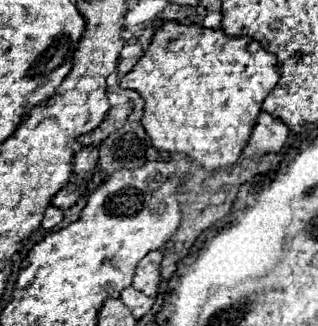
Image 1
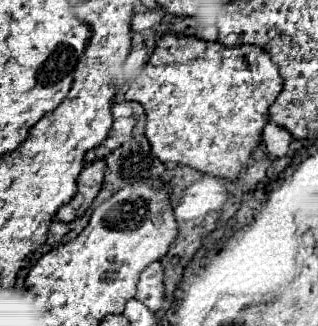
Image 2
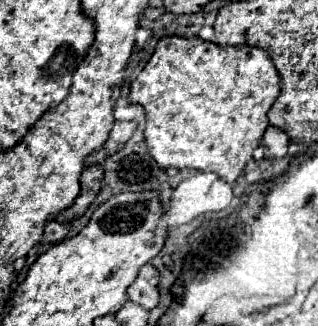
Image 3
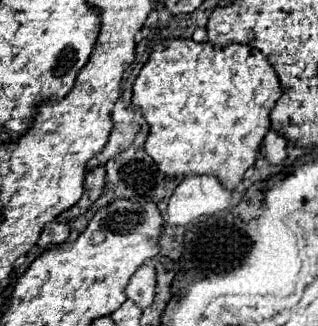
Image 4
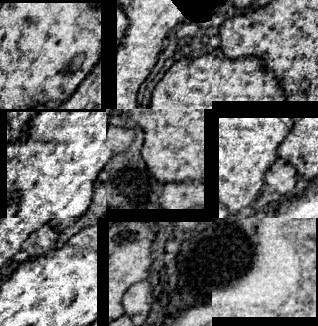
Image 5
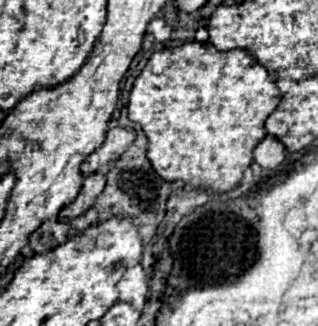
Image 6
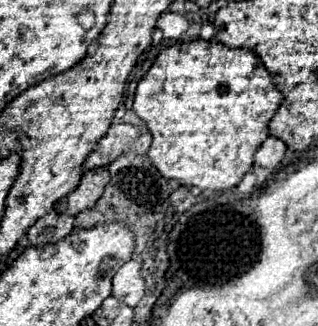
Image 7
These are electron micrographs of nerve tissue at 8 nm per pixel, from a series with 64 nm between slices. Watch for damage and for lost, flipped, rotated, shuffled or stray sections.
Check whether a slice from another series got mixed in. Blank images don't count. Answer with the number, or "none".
none

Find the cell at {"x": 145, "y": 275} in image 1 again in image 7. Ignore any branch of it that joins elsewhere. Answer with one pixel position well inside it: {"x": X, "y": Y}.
{"x": 127, "y": 286}

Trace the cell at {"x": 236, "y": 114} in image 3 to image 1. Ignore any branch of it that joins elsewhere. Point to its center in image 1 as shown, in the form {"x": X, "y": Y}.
{"x": 203, "y": 93}

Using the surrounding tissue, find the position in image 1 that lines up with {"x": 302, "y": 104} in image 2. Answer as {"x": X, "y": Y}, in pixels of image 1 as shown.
{"x": 297, "y": 99}

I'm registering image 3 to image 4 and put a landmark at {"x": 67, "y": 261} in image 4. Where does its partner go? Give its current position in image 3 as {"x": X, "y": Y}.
{"x": 66, "y": 261}

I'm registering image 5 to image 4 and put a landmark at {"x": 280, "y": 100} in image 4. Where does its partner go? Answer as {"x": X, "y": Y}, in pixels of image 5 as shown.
{"x": 291, "y": 127}

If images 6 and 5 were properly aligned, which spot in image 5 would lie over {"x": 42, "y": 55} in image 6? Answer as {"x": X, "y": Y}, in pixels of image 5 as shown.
{"x": 46, "y": 65}

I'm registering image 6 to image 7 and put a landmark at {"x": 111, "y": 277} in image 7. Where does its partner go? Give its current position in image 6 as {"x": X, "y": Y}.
{"x": 111, "y": 283}

